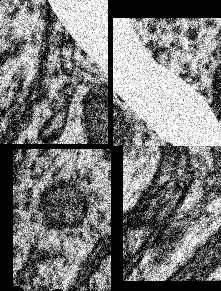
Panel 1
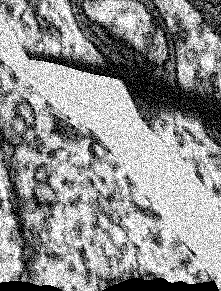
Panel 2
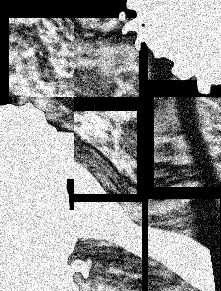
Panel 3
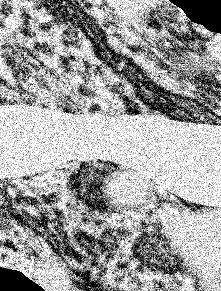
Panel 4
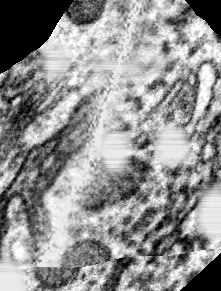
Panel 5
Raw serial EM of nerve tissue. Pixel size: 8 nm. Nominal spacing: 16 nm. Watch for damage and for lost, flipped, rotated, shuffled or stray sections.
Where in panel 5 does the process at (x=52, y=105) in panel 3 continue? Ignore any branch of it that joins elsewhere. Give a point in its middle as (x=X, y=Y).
(x=14, y=240)

